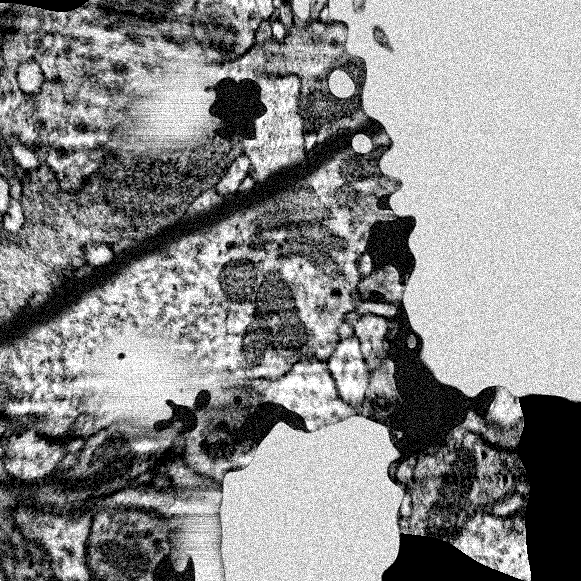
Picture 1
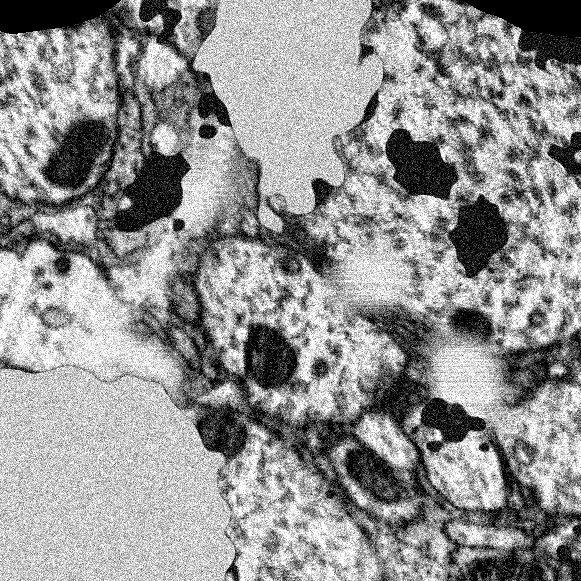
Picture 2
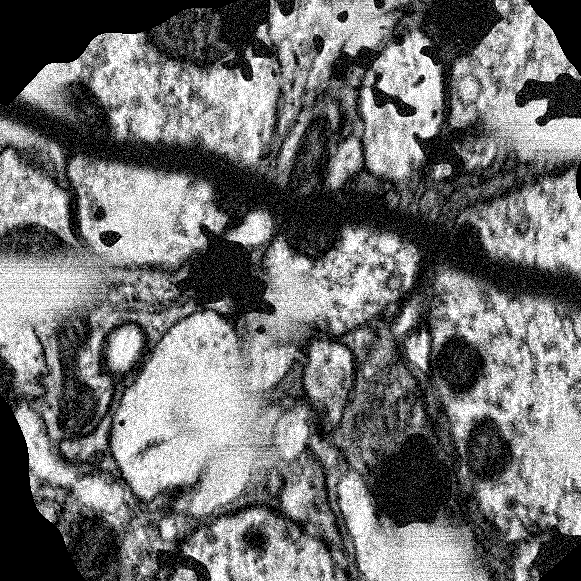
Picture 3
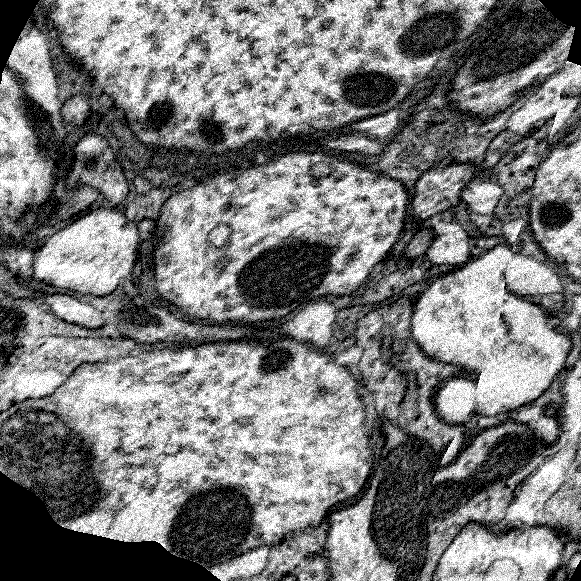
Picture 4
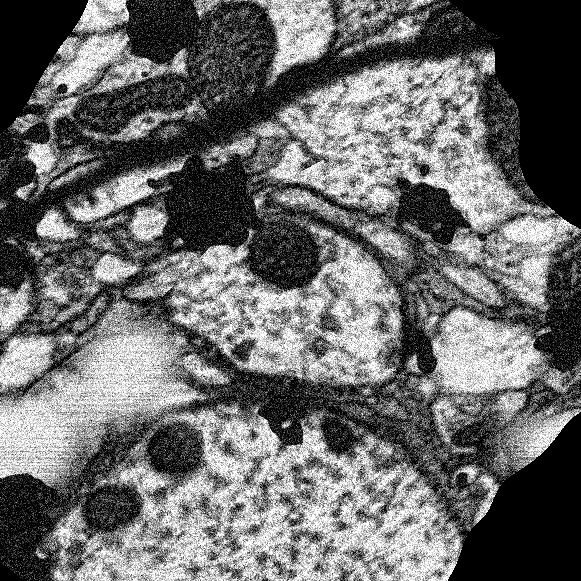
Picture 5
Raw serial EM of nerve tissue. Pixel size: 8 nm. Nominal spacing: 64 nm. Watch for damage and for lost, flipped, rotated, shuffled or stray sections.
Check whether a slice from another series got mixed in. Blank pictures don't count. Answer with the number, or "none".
1

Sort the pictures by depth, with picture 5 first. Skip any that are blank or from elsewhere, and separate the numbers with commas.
5, 4, 3, 2

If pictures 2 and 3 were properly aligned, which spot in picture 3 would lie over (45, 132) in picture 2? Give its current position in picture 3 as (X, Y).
(255, 579)

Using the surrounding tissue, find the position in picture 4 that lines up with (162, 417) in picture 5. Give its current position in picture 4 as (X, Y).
(383, 109)

